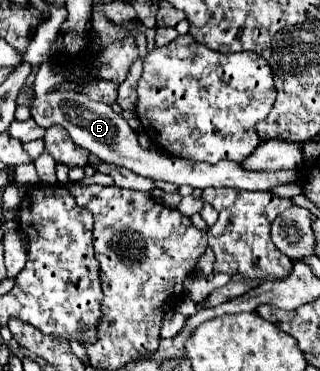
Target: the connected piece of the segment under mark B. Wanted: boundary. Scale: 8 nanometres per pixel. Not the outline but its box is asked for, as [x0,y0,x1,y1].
[31,89,299,191]

